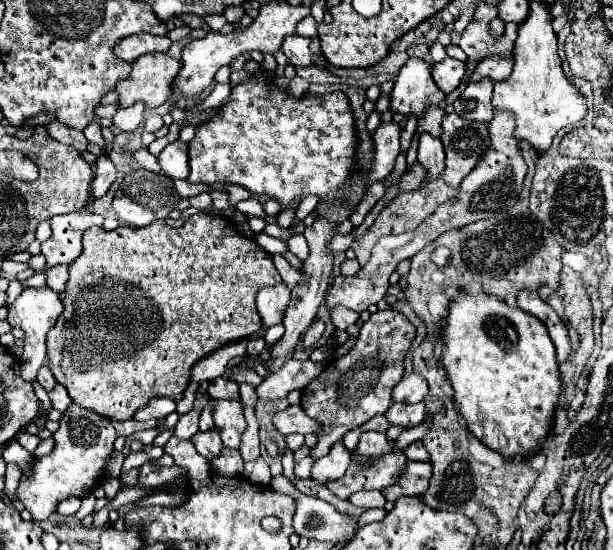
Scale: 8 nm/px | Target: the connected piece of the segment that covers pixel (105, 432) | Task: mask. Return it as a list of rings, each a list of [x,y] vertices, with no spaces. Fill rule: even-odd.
[[[72,402],[66,412],[62,414],[60,428],[54,432],[56,448],[42,458],[34,458],[30,464],[30,474],[24,474],[20,478],[20,486],[16,490],[18,500],[24,504],[24,508],[32,514],[36,522],[42,522],[50,518],[50,514],[56,512],[56,506],[60,500],[68,496],[86,496],[92,492],[94,484],[98,484],[104,464],[114,450],[114,426],[108,418],[86,412],[86,408],[80,408],[80,404]]]

